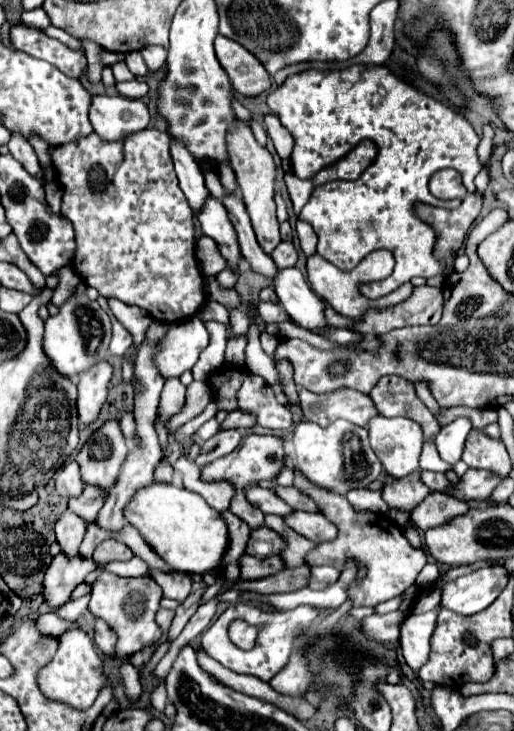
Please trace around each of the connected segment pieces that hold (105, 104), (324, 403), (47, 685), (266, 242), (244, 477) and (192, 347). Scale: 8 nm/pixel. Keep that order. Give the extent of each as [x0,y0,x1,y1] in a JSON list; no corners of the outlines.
[[89,95,149,141],[299,387,377,427],[39,629,107,709],[227,119,281,253],[203,435,285,491],[153,317,209,379]]

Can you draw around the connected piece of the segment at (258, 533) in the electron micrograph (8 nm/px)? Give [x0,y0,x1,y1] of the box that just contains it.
[245,527,285,559]

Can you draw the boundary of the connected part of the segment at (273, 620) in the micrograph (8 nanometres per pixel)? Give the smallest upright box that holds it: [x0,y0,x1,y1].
[201,603,319,681]

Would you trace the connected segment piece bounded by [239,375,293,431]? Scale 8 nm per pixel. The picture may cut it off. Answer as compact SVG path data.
M259 375L249 377L239 389L239 409L255 413L257 423L265 429L293 429L289 407L277 403L271 385Z

